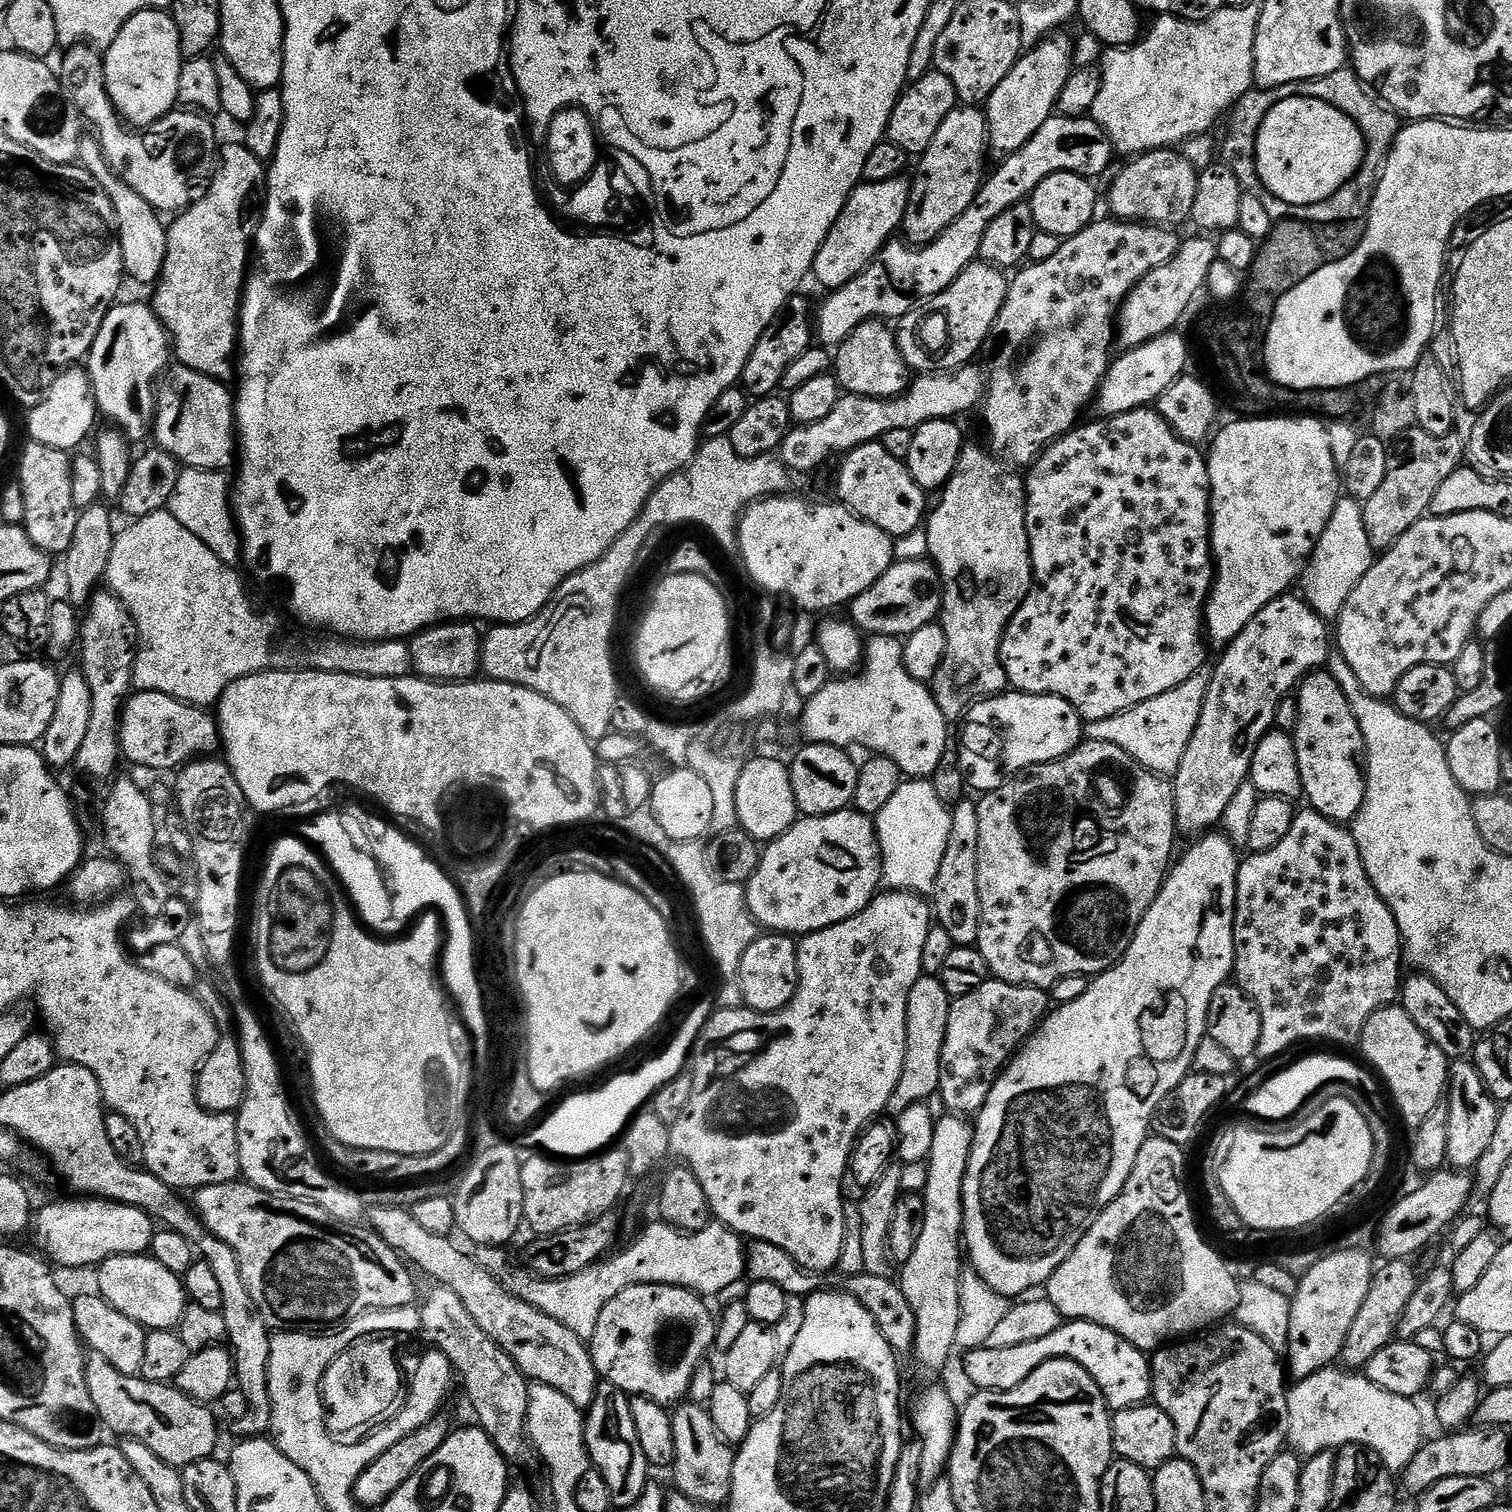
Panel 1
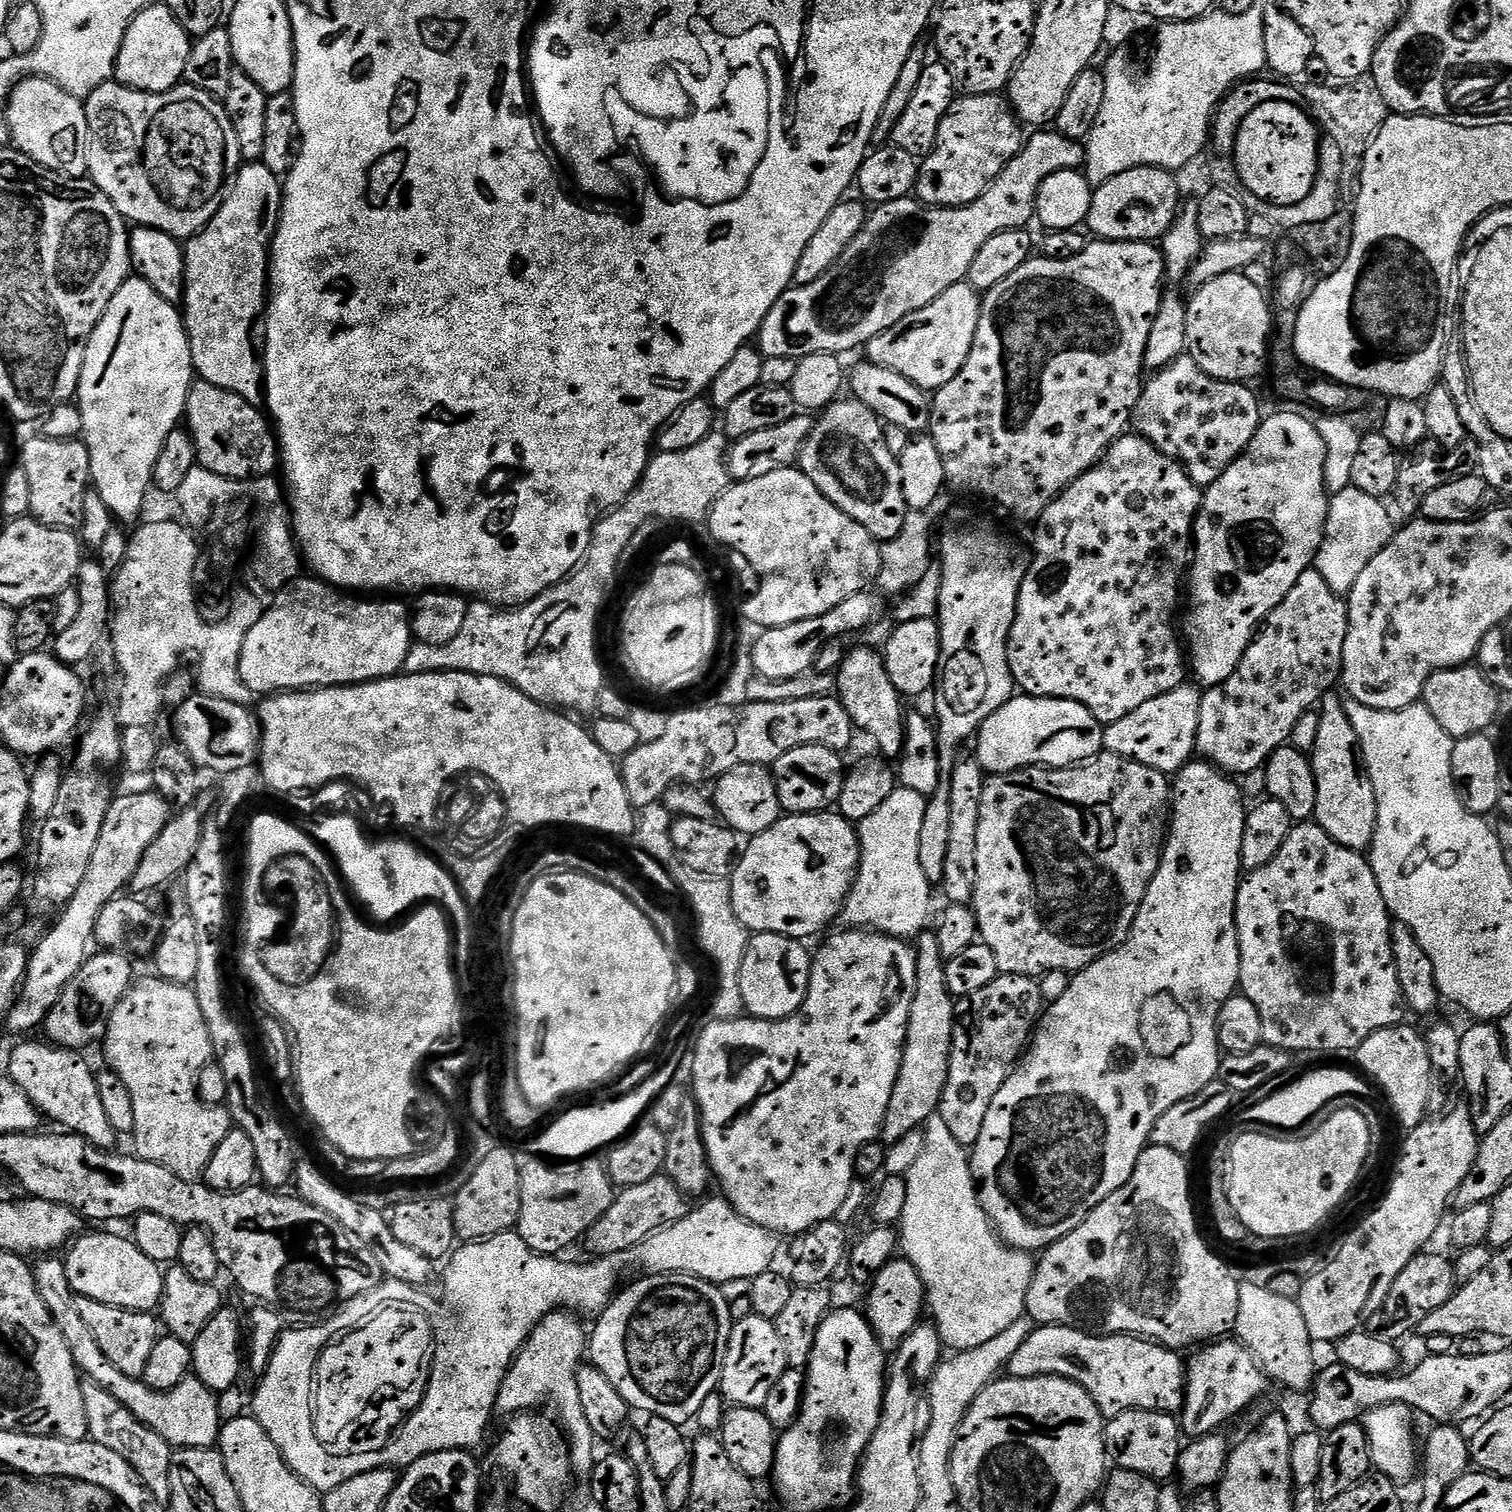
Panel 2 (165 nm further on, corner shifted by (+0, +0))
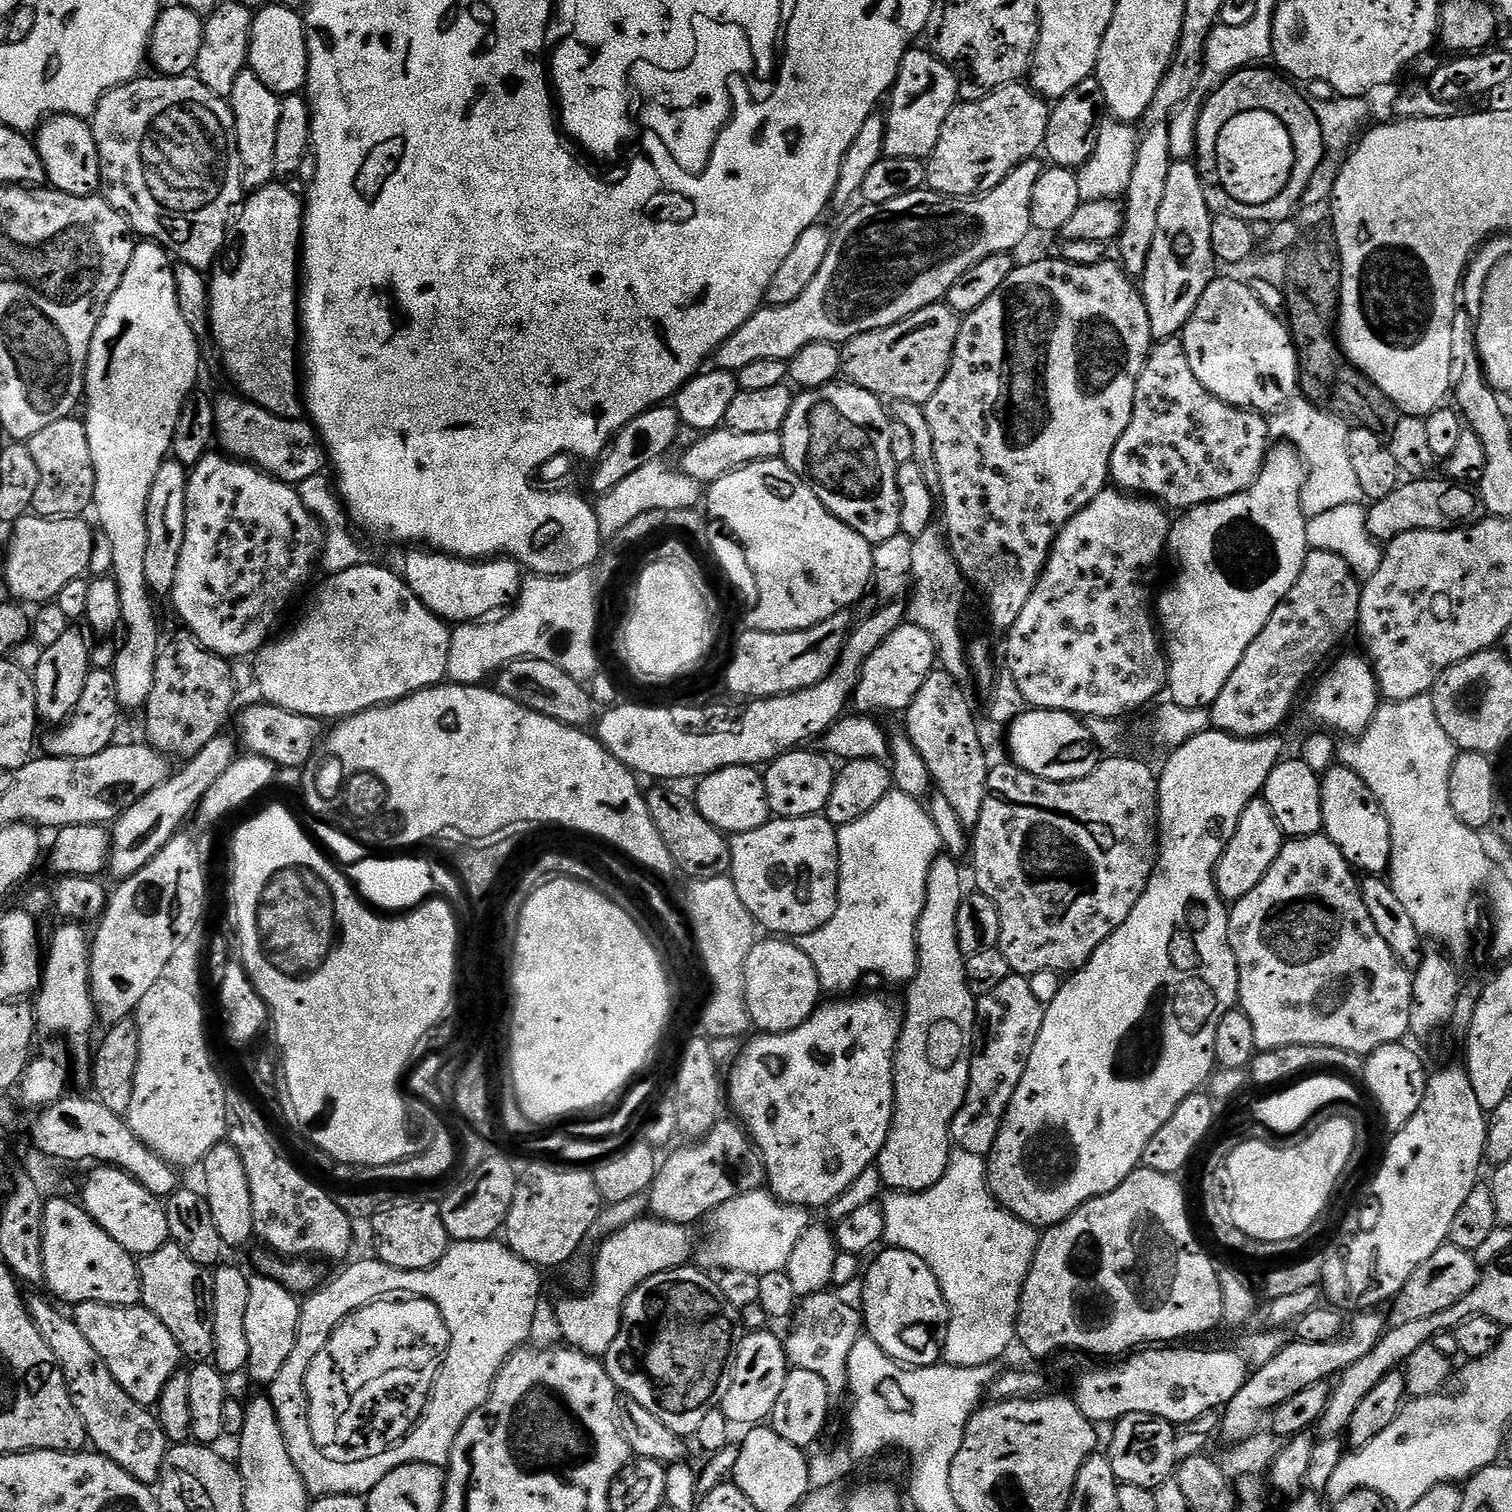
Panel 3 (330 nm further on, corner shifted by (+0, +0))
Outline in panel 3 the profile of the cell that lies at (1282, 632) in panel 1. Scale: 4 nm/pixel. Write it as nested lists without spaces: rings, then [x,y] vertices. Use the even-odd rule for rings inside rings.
[[[1311,549],[1298,582],[1270,614],[1262,634],[1246,646],[1246,654],[1242,654],[1234,674],[1226,678],[1222,694],[1218,694],[1210,709],[1211,727],[1247,740],[1279,733],[1304,683],[1321,671],[1320,663],[1347,638],[1348,631],[1356,628],[1361,587],[1344,558],[1330,554],[1330,550]]]

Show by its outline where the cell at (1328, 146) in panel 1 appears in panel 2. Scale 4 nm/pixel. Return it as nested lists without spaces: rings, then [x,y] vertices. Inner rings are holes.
[[[1266,102],[1258,106],[1258,110],[1250,110],[1250,114],[1246,114],[1246,118],[1240,121],[1234,149],[1234,163],[1246,190],[1250,190],[1250,194],[1262,198],[1276,208],[1302,202],[1302,198],[1306,198],[1306,194],[1314,190],[1316,181],[1316,167],[1320,157],[1320,136],[1316,131],[1318,131],[1316,121],[1300,104]]]

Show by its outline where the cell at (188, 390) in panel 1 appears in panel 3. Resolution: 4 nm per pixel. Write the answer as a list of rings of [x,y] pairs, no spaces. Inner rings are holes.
[[[235,395],[215,401],[216,440],[229,457],[245,464],[255,464],[260,471],[293,486],[306,482],[306,478],[311,476],[321,475],[323,468],[320,467],[326,464],[324,444],[320,441],[319,432],[307,419],[278,418],[243,395]]]

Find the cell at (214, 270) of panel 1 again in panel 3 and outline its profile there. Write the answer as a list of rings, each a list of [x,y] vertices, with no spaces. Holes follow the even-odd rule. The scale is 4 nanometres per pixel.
[[[273,182],[255,189],[239,209],[226,251],[210,272],[208,327],[229,378],[241,388],[237,389],[253,404],[262,406],[262,410],[270,414],[287,420],[299,420],[306,412],[305,397],[296,393],[302,388],[301,373],[300,376],[296,373],[296,351],[299,348],[301,351],[302,348],[298,285],[302,280],[302,237],[306,204],[284,184],[287,183]]]

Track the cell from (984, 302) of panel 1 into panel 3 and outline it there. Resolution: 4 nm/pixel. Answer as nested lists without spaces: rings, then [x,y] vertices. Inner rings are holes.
[[[941,302],[910,314],[904,320],[899,320],[894,326],[858,334],[840,348],[843,375],[851,383],[858,385],[862,390],[870,390],[870,394],[875,396],[887,398],[889,401],[914,402],[923,406],[928,403],[930,398],[934,398],[934,390],[938,390],[938,386],[942,386],[942,378],[946,378],[961,323],[961,317],[953,312],[947,303]]]

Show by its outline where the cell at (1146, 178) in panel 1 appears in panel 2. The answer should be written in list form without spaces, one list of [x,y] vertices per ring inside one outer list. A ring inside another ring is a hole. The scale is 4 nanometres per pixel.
[[[1138,166],[1134,170],[1126,170],[1122,174],[1114,174],[1110,182],[1102,182],[1095,185],[1090,202],[1090,214],[1086,221],[1086,228],[1093,237],[1102,240],[1146,240],[1149,242],[1163,241],[1164,236],[1170,230],[1170,226],[1176,221],[1176,215],[1182,210],[1180,204],[1180,188],[1171,171],[1166,168],[1151,168],[1150,166]]]

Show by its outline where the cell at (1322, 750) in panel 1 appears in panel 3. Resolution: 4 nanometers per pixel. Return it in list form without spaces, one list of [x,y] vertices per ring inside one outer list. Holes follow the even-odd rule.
[[[1337,766],[1323,776],[1320,789],[1322,790],[1322,818],[1324,819],[1323,835],[1328,836],[1330,842],[1334,842],[1334,846],[1342,850],[1342,854],[1353,869],[1370,876],[1387,873],[1392,862],[1392,827],[1386,818],[1384,807],[1380,805],[1378,798],[1374,798],[1370,786],[1366,786],[1366,782],[1362,782],[1362,778],[1354,774],[1354,770],[1346,766]]]

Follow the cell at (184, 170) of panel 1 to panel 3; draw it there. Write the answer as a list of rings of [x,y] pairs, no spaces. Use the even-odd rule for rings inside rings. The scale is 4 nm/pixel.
[[[156,74],[152,75],[153,77],[146,76],[132,80],[129,84],[120,84],[117,88],[111,88],[100,99],[96,113],[90,118],[94,142],[98,146],[100,155],[100,192],[114,210],[118,210],[128,219],[128,223],[132,225],[133,233],[137,237],[147,238],[149,241],[161,244],[179,263],[189,264],[200,272],[207,273],[225,251],[234,213],[246,199],[246,189],[242,178],[242,158],[238,158],[238,138],[234,126],[234,114],[227,99],[215,96],[213,92],[206,90],[204,83],[196,79],[195,75],[161,76]]]

